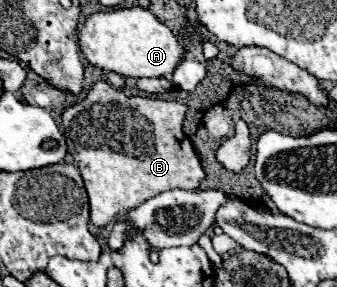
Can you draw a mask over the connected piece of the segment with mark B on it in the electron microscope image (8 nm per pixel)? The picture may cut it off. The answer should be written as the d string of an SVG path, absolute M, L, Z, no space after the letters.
M96 81L84 99L66 107L62 113L64 135L68 153L74 165L80 169L88 197L90 197L90 221L98 227L108 225L118 213L128 213L140 203L170 189L198 189L206 177L202 161L192 141L182 131L186 105L178 101L162 101L150 97L126 97L120 89L108 81Z

